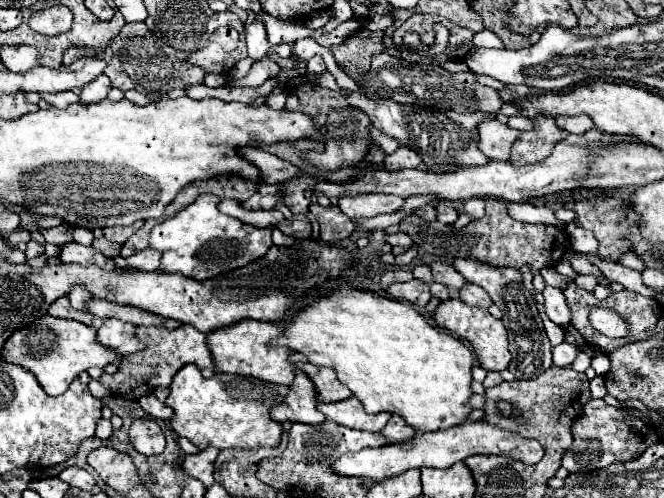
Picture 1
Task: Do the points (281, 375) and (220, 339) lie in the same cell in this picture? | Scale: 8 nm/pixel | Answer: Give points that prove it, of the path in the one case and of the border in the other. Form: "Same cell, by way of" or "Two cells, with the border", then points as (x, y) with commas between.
Same cell, by way of (275, 366), (265, 362)

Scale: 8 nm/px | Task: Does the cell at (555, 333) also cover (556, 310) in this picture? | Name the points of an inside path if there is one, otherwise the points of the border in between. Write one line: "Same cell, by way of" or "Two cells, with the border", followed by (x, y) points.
Two cells, with the border (544, 312), (549, 316), (551, 322), (564, 329)

